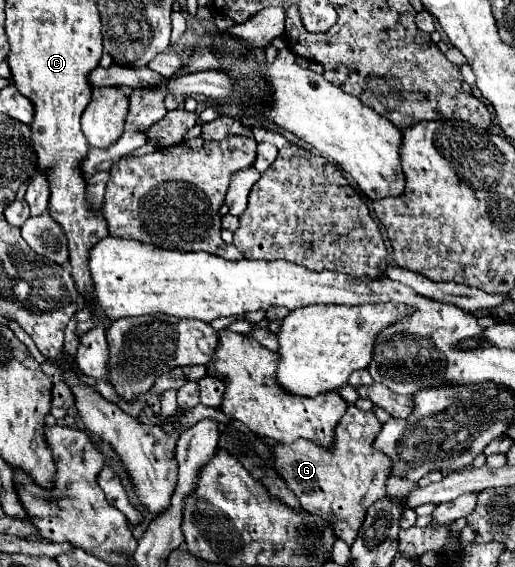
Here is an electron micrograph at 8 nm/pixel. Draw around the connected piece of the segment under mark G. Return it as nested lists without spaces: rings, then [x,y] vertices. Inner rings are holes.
[[[350,406],[336,428],[336,442],[330,452],[310,444],[308,440],[298,440],[290,446],[276,446],[276,464],[280,476],[294,490],[304,510],[320,512],[336,534],[348,546],[356,540],[356,534],[364,522],[366,508],[382,496],[386,488],[386,478],[392,470],[392,460],[382,450],[374,448],[374,440],[382,428],[382,422],[374,412],[362,412]]]

